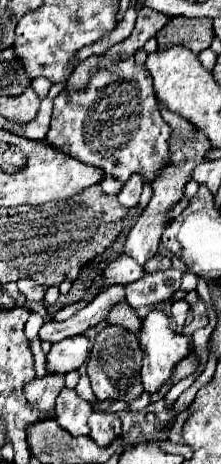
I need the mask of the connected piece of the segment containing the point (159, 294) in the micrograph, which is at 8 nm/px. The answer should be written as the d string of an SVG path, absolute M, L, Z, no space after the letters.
M165 270L165 272L153 272L153 274L145 274L143 278L139 278L137 282L127 284L125 292L127 292L127 302L133 308L141 308L141 306L151 306L151 304L159 304L159 302L167 302L173 298L173 294L179 290L181 286L181 270Z

